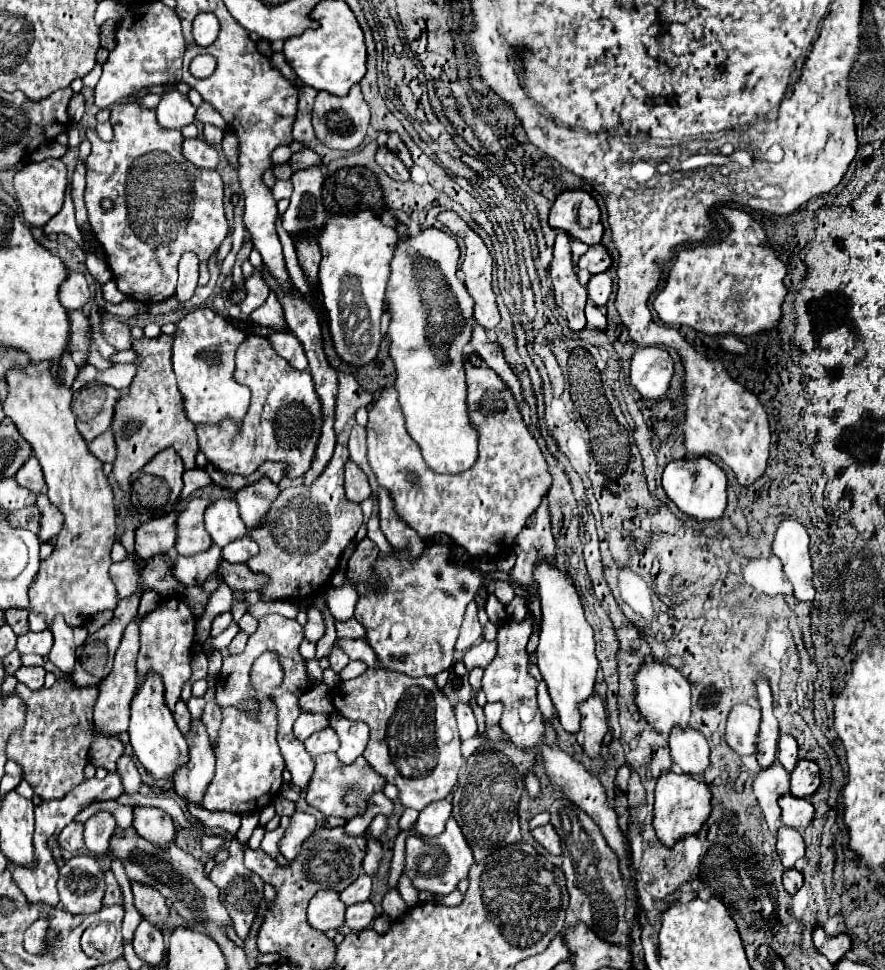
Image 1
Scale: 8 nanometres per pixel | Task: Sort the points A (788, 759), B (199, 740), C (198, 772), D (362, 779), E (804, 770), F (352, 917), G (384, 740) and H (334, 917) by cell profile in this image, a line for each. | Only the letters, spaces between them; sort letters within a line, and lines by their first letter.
A
B C
D
E
F
G
H

